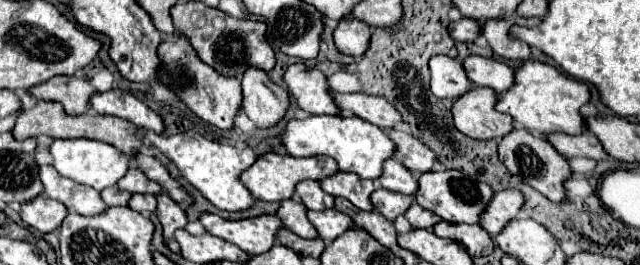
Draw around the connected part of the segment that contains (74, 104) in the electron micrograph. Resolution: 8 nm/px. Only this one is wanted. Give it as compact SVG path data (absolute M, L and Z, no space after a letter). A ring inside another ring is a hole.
M55 76L49 82L31 88L31 94L37 100L61 102L67 114L85 114L89 110L91 94L97 94L97 90L83 78Z

